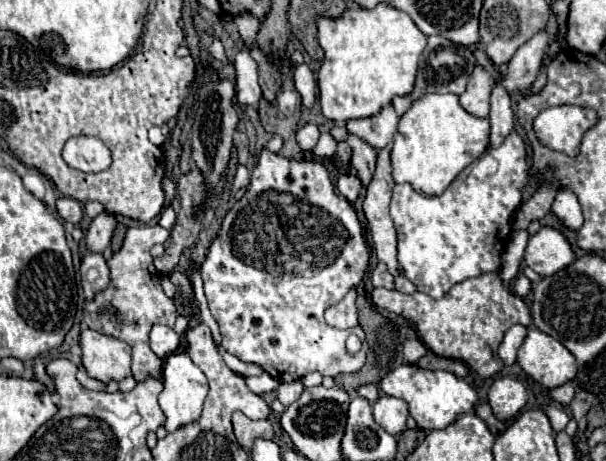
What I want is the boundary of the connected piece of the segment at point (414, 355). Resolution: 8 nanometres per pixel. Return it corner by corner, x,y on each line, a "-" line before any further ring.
408,339
408,341
404,343
404,349
402,349
402,353
404,353
404,359
406,359
406,363
412,363
412,365
416,365
416,363
418,363
418,359
426,355
426,347
424,347
424,345
422,345
418,339

